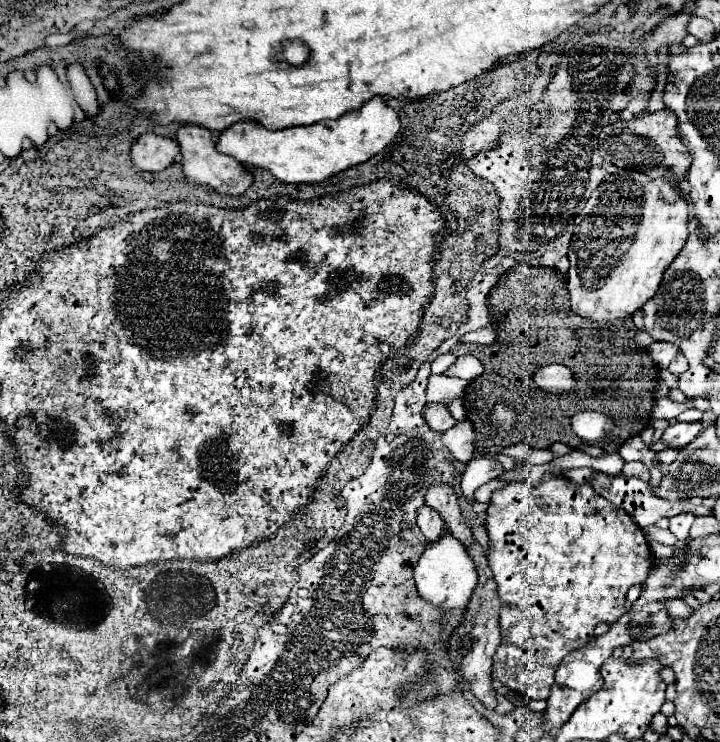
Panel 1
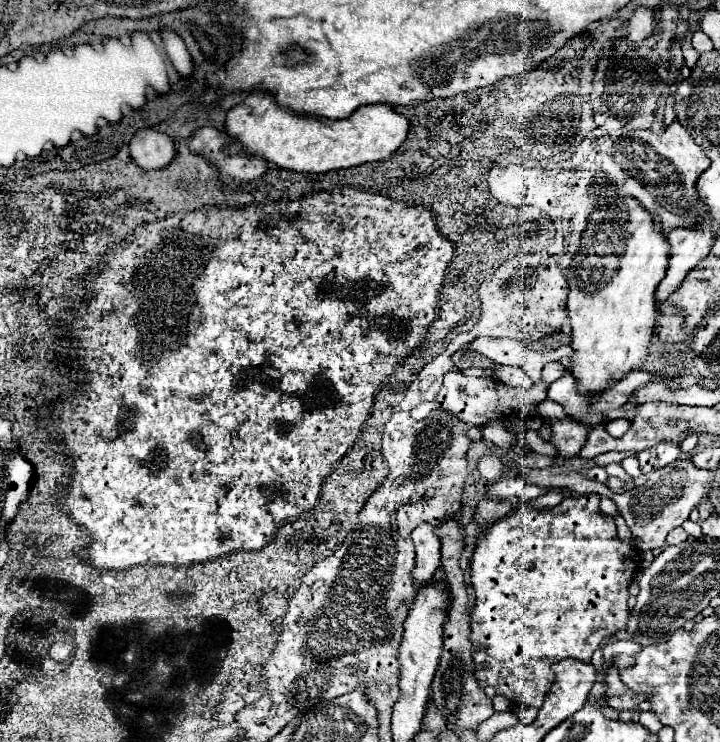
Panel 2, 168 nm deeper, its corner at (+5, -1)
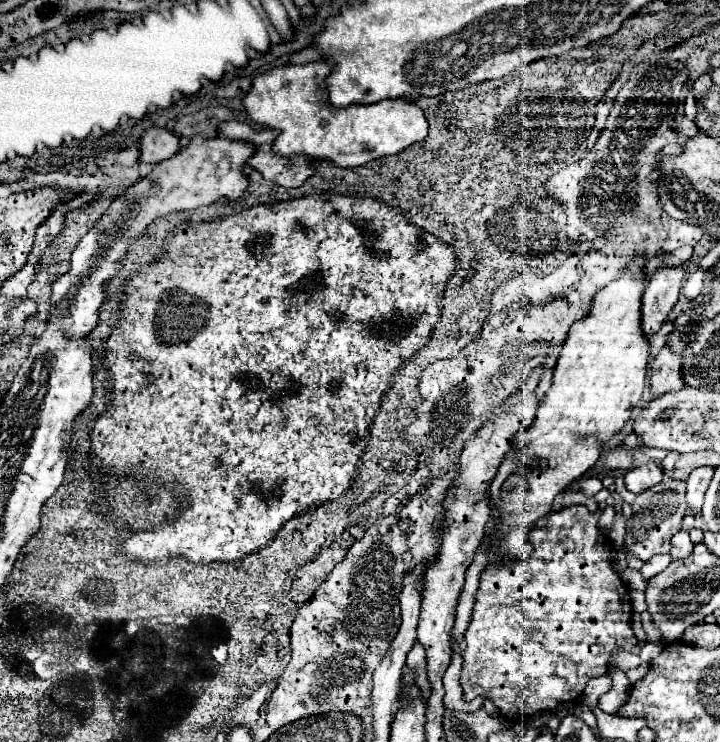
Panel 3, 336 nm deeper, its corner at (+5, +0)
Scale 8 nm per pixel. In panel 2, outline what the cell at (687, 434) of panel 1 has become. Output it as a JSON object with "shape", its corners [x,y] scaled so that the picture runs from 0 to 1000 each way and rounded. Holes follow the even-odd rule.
{"shape":[[[917,596],[917,598],[911,598],[908,604],[894,606],[894,609],[886,612],[889,633],[892,633],[892,639],[900,639],[900,636],[906,636],[906,633],[914,633],[914,631],[922,631],[922,628],[933,625],[942,615],[944,615],[942,598]]]}

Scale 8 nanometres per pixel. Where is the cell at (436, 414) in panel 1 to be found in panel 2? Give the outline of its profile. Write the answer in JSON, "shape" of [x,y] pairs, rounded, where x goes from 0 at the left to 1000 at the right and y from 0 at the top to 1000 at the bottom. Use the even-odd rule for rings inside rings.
{"shape":[[[775,487],[760,489],[753,499],[753,512],[750,518],[742,518],[735,526],[728,526],[722,522],[707,522],[683,512],[683,509],[653,509],[653,507],[644,507],[639,501],[622,501],[617,504],[617,515],[614,515],[614,523],[606,534],[603,542],[589,542],[583,547],[578,547],[572,553],[572,563],[592,563],[603,550],[614,550],[614,553],[622,553],[628,558],[633,558],[636,563],[642,563],[644,569],[656,569],[656,571],[675,571],[686,563],[694,563],[694,561],[707,559],[710,557],[719,557],[729,551],[735,551],[744,547],[750,542],[760,536],[761,520],[775,512],[778,507],[783,507],[786,496],[783,496]]]}

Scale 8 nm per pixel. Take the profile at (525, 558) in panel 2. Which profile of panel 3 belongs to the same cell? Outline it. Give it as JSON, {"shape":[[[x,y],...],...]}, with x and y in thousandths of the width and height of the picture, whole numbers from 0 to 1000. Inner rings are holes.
{"shape":[[[794,681],[794,683],[783,683],[783,686],[778,686],[778,689],[767,689],[767,691],[761,691],[761,697],[758,697],[758,708],[756,708],[756,710],[742,710],[742,713],[736,713],[733,726],[736,726],[736,735],[742,737],[736,753],[731,753],[731,756],[719,756],[719,753],[708,753],[708,756],[706,756],[706,753],[697,753],[697,756],[694,756],[694,751],[686,751],[686,753],[675,761],[675,767],[672,767],[669,775],[667,775],[667,796],[664,796],[664,802],[661,802],[658,826],[656,826],[656,834],[653,834],[653,842],[650,842],[650,848],[647,848],[647,853],[644,853],[647,880],[642,880],[642,883],[644,883],[644,894],[642,894],[639,923],[642,923],[642,931],[644,931],[644,942],[647,942],[647,945],[656,945],[656,942],[664,939],[664,937],[678,939],[678,942],[683,942],[683,945],[689,947],[689,953],[694,956],[694,961],[707,970],[713,969],[714,964],[719,964],[719,961],[725,961],[725,964],[742,964],[744,958],[769,958],[769,956],[775,953],[775,947],[781,947],[781,945],[803,945],[803,939],[808,937],[808,931],[811,931],[811,926],[814,926],[814,920],[817,920],[817,915],[822,915],[822,912],[833,912],[833,910],[839,910],[839,907],[844,904],[844,891],[847,891],[847,883],[850,883],[850,880],[856,880],[856,877],[861,877],[861,875],[875,877],[875,875],[886,867],[886,861],[883,861],[883,856],[881,856],[881,850],[878,850],[878,815],[875,815],[875,805],[872,805],[872,791],[864,786],[861,775],[858,775],[858,772],[853,770],[853,764],[850,764],[850,756],[847,756],[847,748],[850,748],[850,732],[847,732],[847,726],[831,713],[831,699],[833,699],[833,694],[836,694],[833,686],[819,689],[819,686],[814,686],[811,681]]]}

